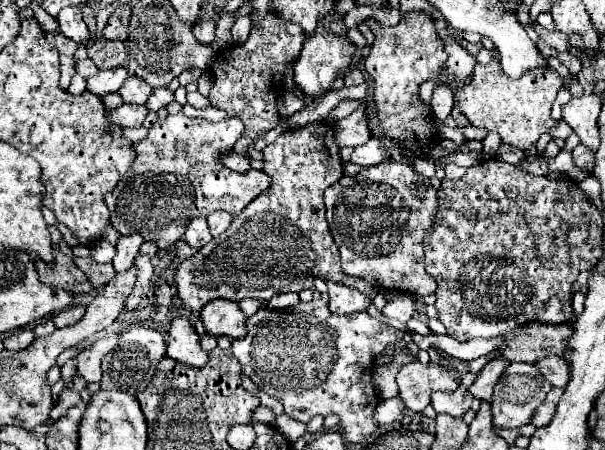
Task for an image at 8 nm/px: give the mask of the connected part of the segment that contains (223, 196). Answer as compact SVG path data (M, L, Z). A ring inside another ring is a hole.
M183 113L157 119L147 137L133 145L135 161L127 175L105 195L111 225L121 235L139 233L145 241L153 241L157 249L169 249L183 237L191 219L199 215L209 217L219 209L231 215L241 213L257 195L271 187L267 173L253 169L249 173L235 173L219 163L219 153L233 147L241 133L243 123L239 117L219 123L189 119Z

